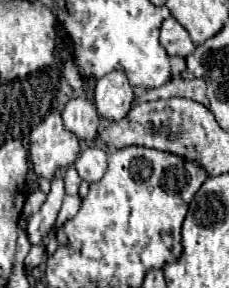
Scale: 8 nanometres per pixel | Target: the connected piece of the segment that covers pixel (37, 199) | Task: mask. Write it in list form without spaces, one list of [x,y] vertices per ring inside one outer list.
[[[36,190],[30,193],[24,203],[23,213],[28,217],[37,213],[43,203],[45,202],[47,195],[41,190]]]

